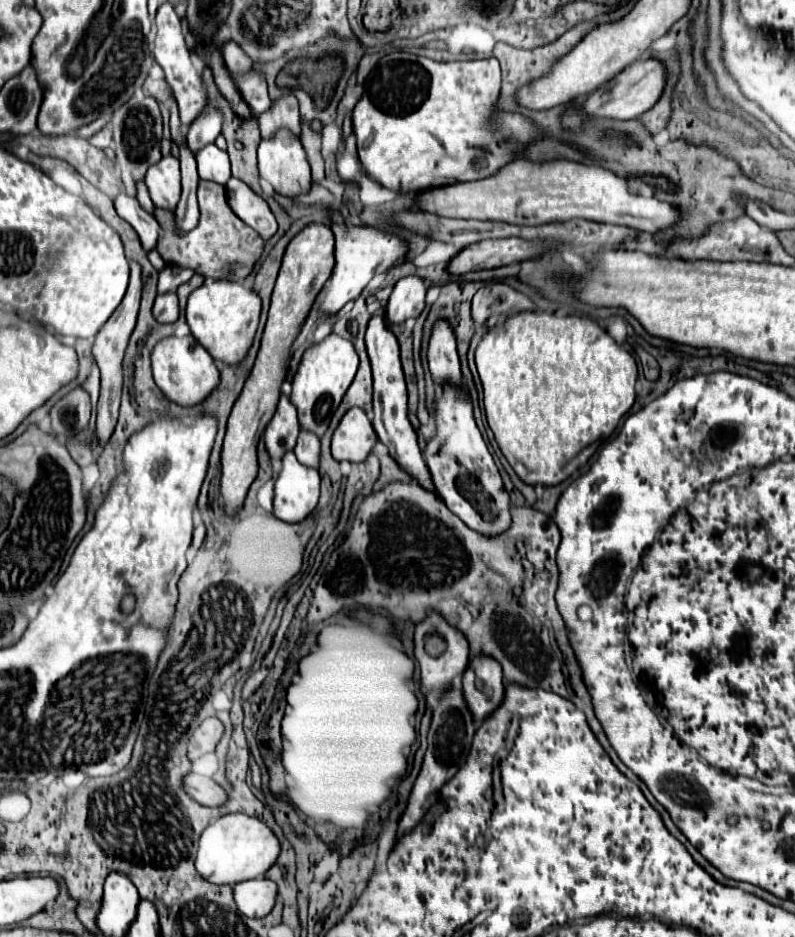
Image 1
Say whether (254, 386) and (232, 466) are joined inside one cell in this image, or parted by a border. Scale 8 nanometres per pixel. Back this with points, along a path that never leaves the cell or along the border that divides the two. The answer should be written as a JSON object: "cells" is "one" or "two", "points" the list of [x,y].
{"cells":"one","points":[[247,426]]}

